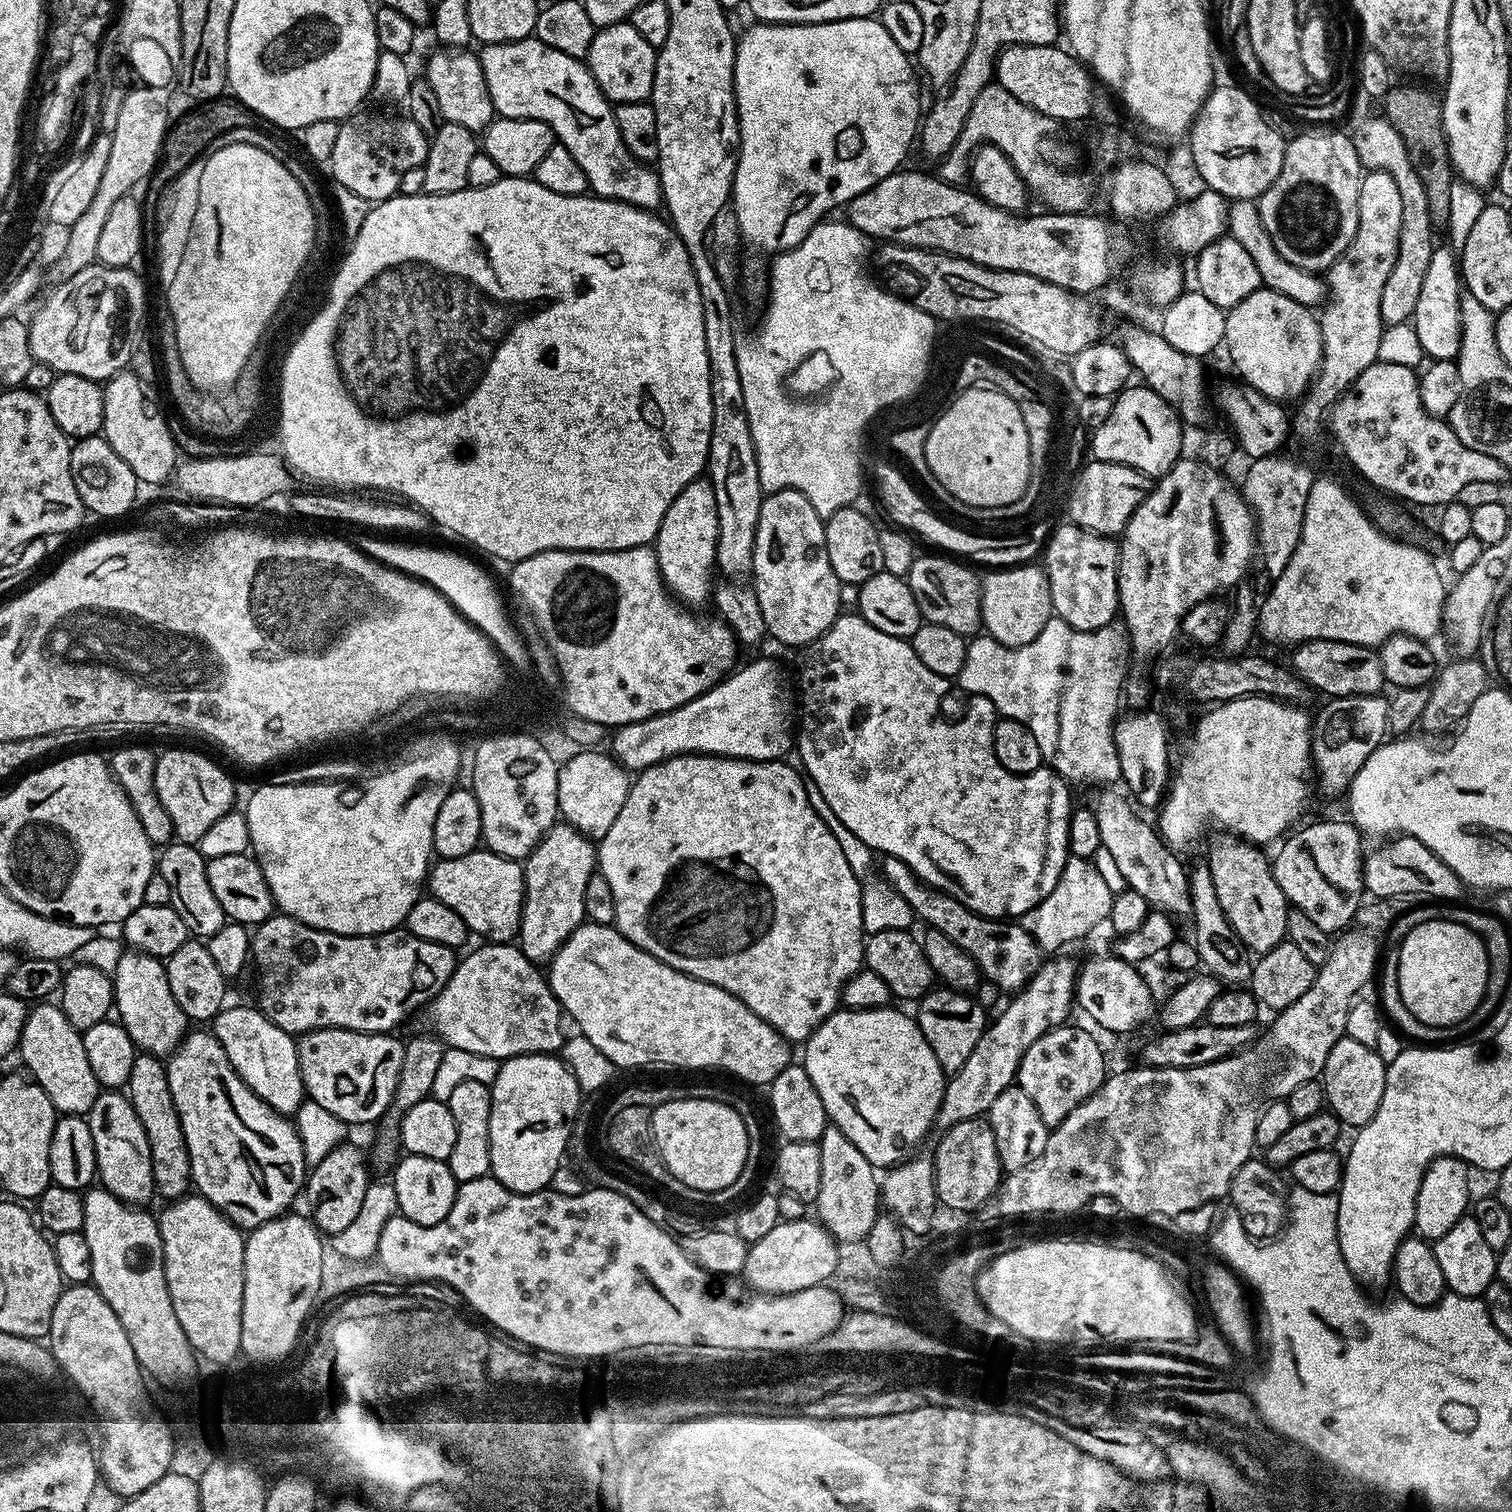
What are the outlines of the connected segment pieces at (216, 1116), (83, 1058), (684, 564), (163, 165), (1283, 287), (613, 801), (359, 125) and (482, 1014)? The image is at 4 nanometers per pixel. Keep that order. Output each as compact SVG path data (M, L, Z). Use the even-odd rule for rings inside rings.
M211 1030L189 1031L183 1043L167 1057L166 1067L170 1094L182 1126L184 1145L188 1148L191 1183L195 1191L229 1216L241 1230L253 1230L285 1215L306 1184L304 1141L300 1139L295 1123L289 1117L281 1116L249 1090L243 1078L232 1068L222 1042Z
M40 1002L29 1011L20 1035L18 1056L24 1059L24 1064L28 1067L27 1075L42 1090L46 1090L57 1113L84 1116L100 1097L102 1089L94 1078L94 1070L90 1068L82 1032L71 1024L59 1003Z
M697 478L680 491L678 498L674 498L662 518L662 526L654 541L660 576L677 597L709 595L708 579L714 573L718 538L719 518L715 490L708 478Z
M217 98L197 103L196 108L189 110L185 116L180 116L171 121L168 133L164 135L164 145L160 151L160 158L156 162L156 169L147 181L148 193L142 196L142 207L145 213L152 214L160 195L175 185L183 172L197 160L201 159L226 134L226 130L238 130L239 128L251 128L257 123L256 113L251 112L245 104L241 104L235 98Z
M1233 200L1227 209L1227 231L1231 239L1237 240L1254 258L1254 266L1258 266L1260 283L1265 288L1271 288L1273 292L1282 294L1294 302L1305 306L1316 306L1322 300L1322 280L1319 275L1307 272L1304 268L1296 268L1286 258L1282 258L1280 251L1274 246L1270 234L1265 230L1260 221L1259 207L1251 200ZM1321 292L1321 300L1320 300Z
M580 750L570 760L559 767L558 774L558 808L561 819L577 829L579 833L588 838L599 840L618 816L619 810L625 804L631 788L629 773L611 756L596 752L600 750Z
M357 111L340 124L338 138L334 145L334 154L330 161L333 181L337 185L352 190L359 198L369 202L389 200L399 193L399 183L406 170L421 166L428 159L429 133L424 133L408 116L383 116L380 112Z
M484 942L468 957L461 959L449 978L447 986L430 1005L435 1035L448 1048L470 1050L503 1062L512 1056L533 1056L535 1052L556 1054L563 1049L566 1033L560 1025L562 1009L558 998L548 985L545 973L526 958L512 942Z

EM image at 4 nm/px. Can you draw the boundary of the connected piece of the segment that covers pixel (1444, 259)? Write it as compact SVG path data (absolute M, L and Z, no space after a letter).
M1437 247L1430 258L1430 266L1426 270L1426 278L1422 282L1422 290L1418 294L1416 309L1410 321L1418 334L1418 342L1422 342L1425 357L1433 361L1457 359L1462 338L1461 291L1462 277L1457 257L1452 248Z

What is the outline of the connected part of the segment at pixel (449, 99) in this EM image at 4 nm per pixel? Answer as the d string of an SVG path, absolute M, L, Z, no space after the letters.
M437 50L428 60L426 81L433 88L444 122L466 126L471 132L480 134L492 123L497 115L495 106L488 93L486 78L482 74L479 55L468 50Z

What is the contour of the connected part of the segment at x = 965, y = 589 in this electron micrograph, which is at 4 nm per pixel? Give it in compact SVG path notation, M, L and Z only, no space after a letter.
M948 554L936 555L940 556L917 555L906 577L910 590L914 594L914 598L920 607L921 617L923 617L927 623L946 626L950 630L954 630L960 636L971 638L976 631L979 633L982 628L980 623L980 580L966 565L959 564L958 561L951 560L950 557L944 556Z

